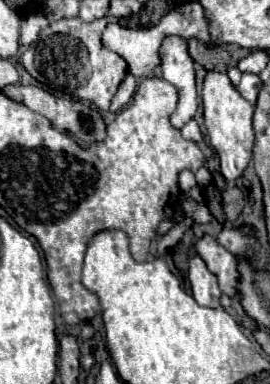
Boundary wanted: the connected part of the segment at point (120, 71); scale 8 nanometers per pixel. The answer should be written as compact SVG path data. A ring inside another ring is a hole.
M79 17L59 19L51 23L41 33L41 37L21 53L21 63L27 69L27 73L35 77L41 85L51 87L55 91L63 91L81 101L91 101L101 111L109 111L111 99L119 83L127 75L127 65L121 55L103 47L101 33L105 25L105 17L91 23Z

